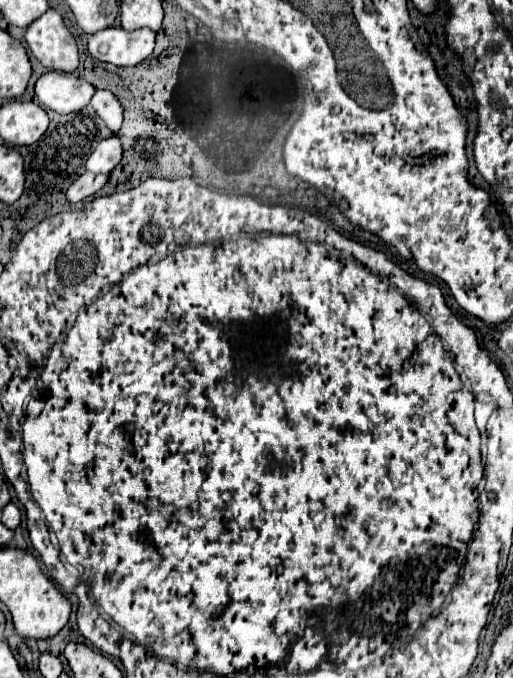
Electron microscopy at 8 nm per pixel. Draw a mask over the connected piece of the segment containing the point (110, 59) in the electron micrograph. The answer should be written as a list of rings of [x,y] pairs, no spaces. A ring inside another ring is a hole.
[[[109,27],[89,35],[87,43],[91,57],[117,67],[133,67],[153,53],[155,33],[147,29],[125,31],[121,27]]]

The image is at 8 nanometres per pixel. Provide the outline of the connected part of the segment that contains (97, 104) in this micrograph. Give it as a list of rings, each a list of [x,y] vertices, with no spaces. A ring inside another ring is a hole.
[[[95,91],[93,99],[91,99],[91,105],[93,109],[101,115],[101,119],[107,123],[107,127],[111,131],[119,131],[121,129],[121,123],[123,123],[123,109],[119,105],[119,101],[115,99],[115,95],[111,91]]]

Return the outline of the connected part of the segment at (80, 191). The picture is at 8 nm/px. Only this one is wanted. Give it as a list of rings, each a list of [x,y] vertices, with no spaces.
[[[85,171],[85,173],[69,187],[69,191],[67,191],[69,203],[75,205],[75,203],[79,203],[79,201],[83,201],[83,199],[87,199],[87,197],[93,197],[93,195],[107,183],[107,179],[109,179],[109,175]]]

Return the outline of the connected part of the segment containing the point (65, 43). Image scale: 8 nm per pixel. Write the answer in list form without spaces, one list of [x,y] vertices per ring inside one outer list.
[[[47,9],[43,17],[33,21],[27,27],[25,39],[43,67],[63,73],[71,73],[79,67],[77,43],[55,9]]]

